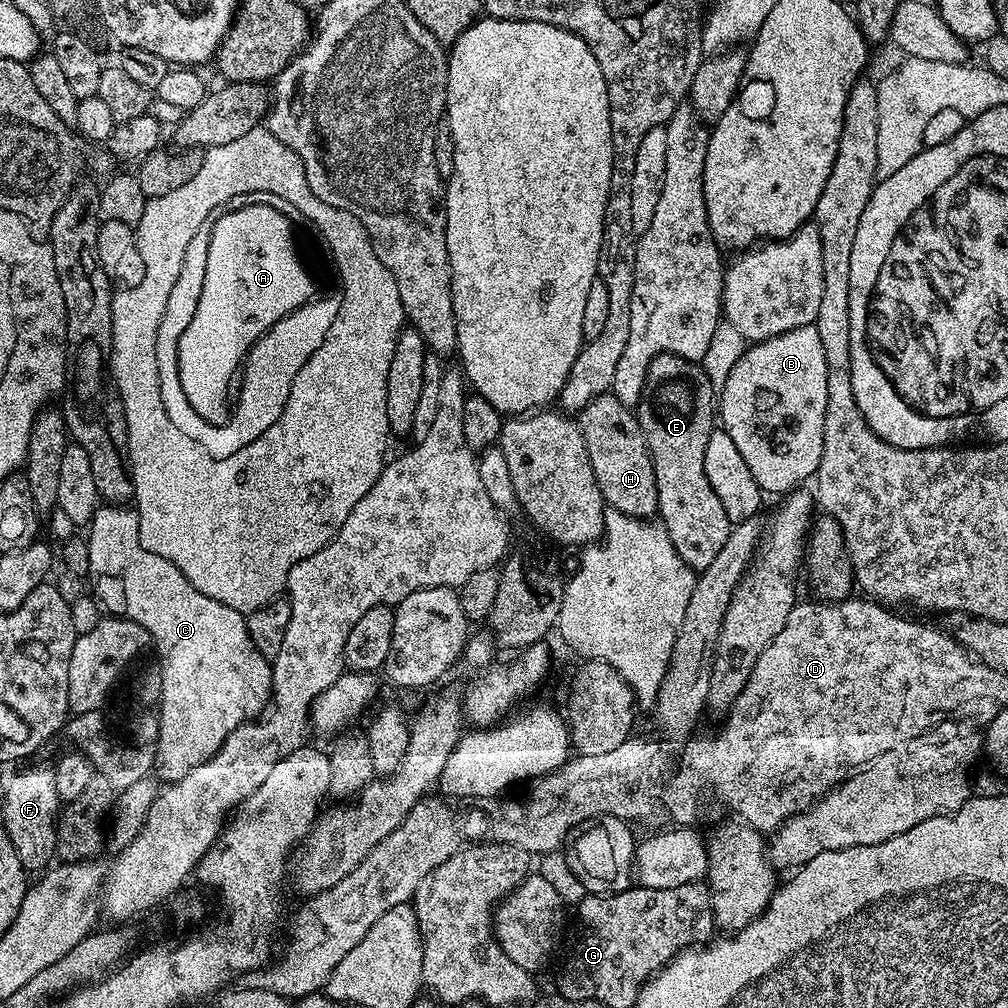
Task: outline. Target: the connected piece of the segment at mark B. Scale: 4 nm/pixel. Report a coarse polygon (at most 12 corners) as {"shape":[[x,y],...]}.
{"shape":[[807,324],[745,347],[718,420],[761,493],[822,462],[826,350]]}

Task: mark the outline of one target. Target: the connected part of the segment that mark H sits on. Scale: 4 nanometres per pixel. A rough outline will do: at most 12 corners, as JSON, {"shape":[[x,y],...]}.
{"shape":[[629,405],[578,413],[605,505],[655,517],[654,462]]}

